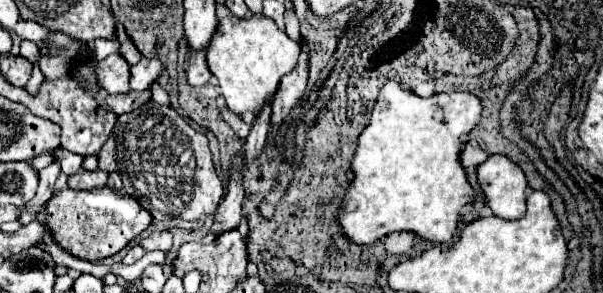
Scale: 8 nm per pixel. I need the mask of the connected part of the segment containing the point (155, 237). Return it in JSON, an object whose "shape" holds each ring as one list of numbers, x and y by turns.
{"shape":[[161,231,161,233,151,233,149,237,141,239,139,245,145,249,145,251,169,251,171,249,171,243,173,243,173,237,169,231]]}

